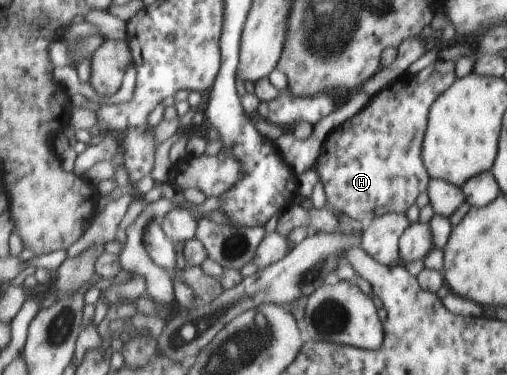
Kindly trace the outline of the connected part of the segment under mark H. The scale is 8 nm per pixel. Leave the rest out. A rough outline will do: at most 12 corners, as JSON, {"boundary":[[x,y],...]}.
{"boundary":[[453,62],[403,72],[325,136],[325,207],[367,228],[426,192]]}

